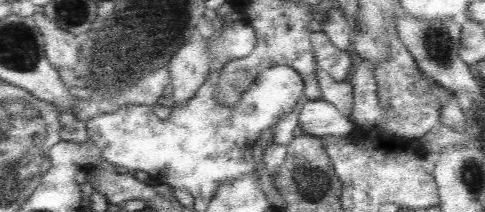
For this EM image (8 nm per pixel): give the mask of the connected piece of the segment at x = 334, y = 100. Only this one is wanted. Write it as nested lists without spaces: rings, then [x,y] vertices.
[[[317,68],[317,80],[321,86],[321,99],[332,103],[341,115],[349,117],[353,111],[353,88],[348,80],[334,80],[326,71]]]

